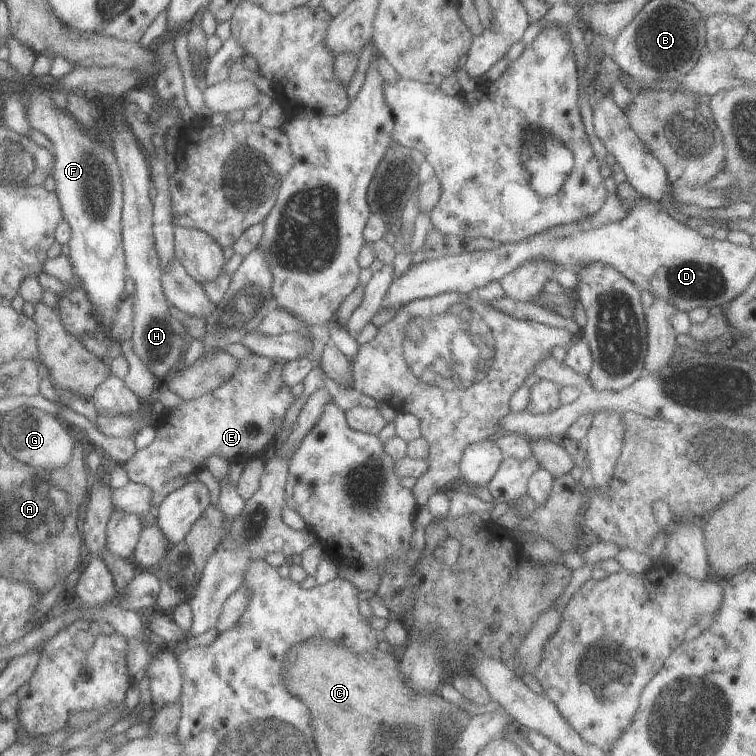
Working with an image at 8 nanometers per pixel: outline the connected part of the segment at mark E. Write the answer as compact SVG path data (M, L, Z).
M261 355L245 356L239 359L235 372L229 380L225 380L215 390L188 401L180 400L174 407L164 411L154 425L155 435L152 442L137 449L122 465L127 472L127 478L136 484L145 484L151 490L151 506L154 509L170 492L183 486L194 477L195 470L203 468L208 453L213 453L228 463L232 459L246 462L248 456L256 457L263 446L279 434L285 410L289 408L295 397L290 387L284 384L280 374L288 359L262 357Z

